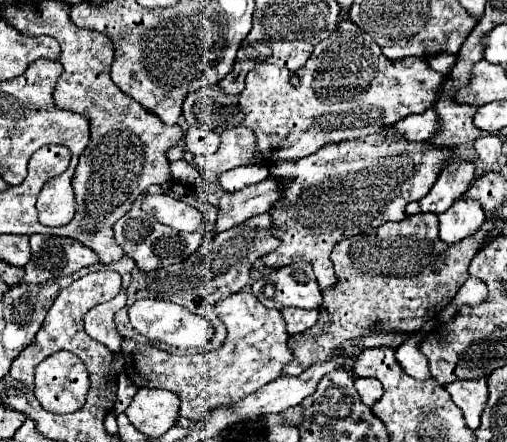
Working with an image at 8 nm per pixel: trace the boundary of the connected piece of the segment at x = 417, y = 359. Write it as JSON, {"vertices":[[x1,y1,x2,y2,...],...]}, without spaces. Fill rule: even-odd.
{"vertices":[[421,337,419,339,409,339,409,343,405,343,403,347,397,347,395,349,395,359,407,375,421,381,421,379,429,379,431,373,429,373,429,365,427,365,425,355,419,353,419,341,421,341]]}

